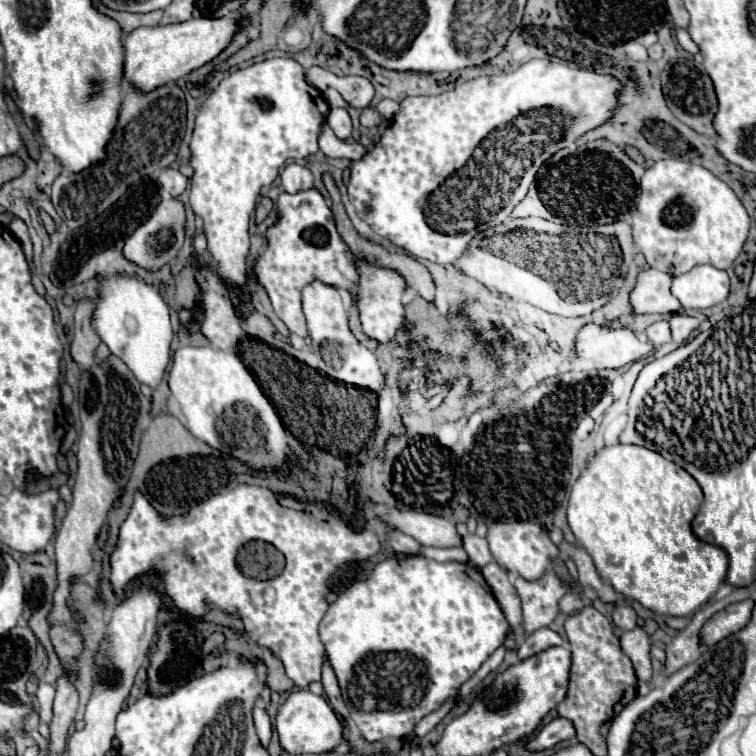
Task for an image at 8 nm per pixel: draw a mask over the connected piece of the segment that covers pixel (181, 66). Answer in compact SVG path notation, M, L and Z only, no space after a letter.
M235 13L221 19L189 19L185 23L165 27L139 27L123 41L125 47L125 77L139 91L153 91L153 87L177 81L187 73L211 63L219 53L229 47L235 33L243 29L245 17Z

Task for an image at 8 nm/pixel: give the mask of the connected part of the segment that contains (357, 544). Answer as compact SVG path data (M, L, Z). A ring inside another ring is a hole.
M237 485L235 489L227 491L227 493L219 493L219 495L213 495L209 497L207 501L195 505L193 509L189 509L185 515L171 515L171 517L163 517L145 497L143 493L135 491L133 495L133 505L131 505L131 511L127 515L127 519L121 523L119 527L119 537L117 537L117 545L115 545L115 551L111 553L109 561L111 561L111 589L117 593L117 595L123 595L123 591L127 589L129 581L137 579L137 577L143 577L145 573L155 573L157 577L161 577L163 585L165 585L165 597L167 601L171 603L171 609L175 611L181 611L181 613L187 613L191 617L205 617L209 607L217 607L219 611L223 613L229 613L229 615L235 615L243 621L245 625L245 631L247 635L261 647L267 647L275 653L277 659L281 659L283 667L285 667L285 673L287 677L295 683L295 687L299 689L305 689L311 681L319 681L321 679L321 667L323 667L323 659L325 659L325 649L321 647L321 639L319 639L319 623L323 619L323 615L327 613L327 601L325 601L325 595L327 595L327 579L339 569L343 567L345 563L349 561L365 561L369 559L371 555L375 555L379 551L379 539L377 535L373 533L357 533L353 529L349 529L341 517L331 517L331 513L323 507L323 505L317 505L317 503L303 503L301 509L297 509L297 503L289 503L289 497L283 497L283 495L275 495L271 489L267 487L257 487L257 485ZM275 549L279 551L281 555L281 563L275 563Z

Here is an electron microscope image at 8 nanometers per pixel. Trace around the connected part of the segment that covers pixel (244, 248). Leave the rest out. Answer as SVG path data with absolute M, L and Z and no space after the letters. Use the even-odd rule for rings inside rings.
M273 57L261 63L253 63L251 67L237 69L229 73L219 87L201 103L199 113L195 117L195 129L191 135L191 159L189 165L195 169L191 179L191 207L195 215L203 219L203 229L209 241L209 253L217 261L219 273L227 281L227 285L245 285L245 257L249 253L249 217L255 211L257 197L261 187L271 185L279 167L289 159L305 159L319 151L317 139L321 127L329 115L329 103L323 93L311 87L305 81L303 67L287 57ZM311 93L319 93L319 103Z

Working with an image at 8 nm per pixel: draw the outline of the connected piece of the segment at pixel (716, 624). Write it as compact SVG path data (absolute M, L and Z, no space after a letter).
M745 599L741 603L729 605L727 609L719 611L717 619L713 619L713 623L709 623L709 627L705 627L705 643L715 645L721 639L741 631L751 619L753 605L755 605L753 599Z

